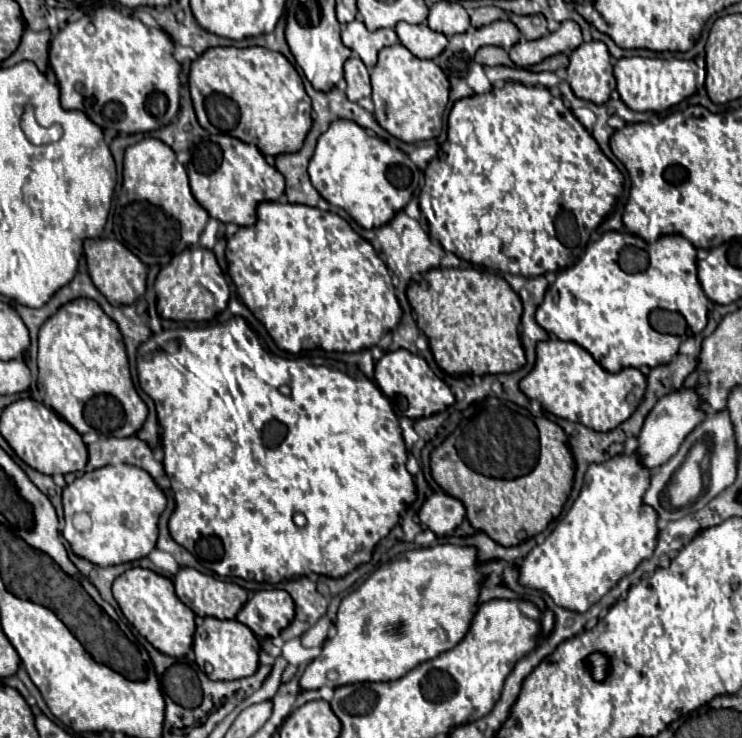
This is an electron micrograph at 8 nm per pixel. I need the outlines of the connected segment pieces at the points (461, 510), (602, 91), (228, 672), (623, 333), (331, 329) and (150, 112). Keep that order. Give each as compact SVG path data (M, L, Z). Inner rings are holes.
M433 494L429 496L421 510L419 520L421 524L427 524L429 530L433 530L437 536L445 536L453 532L465 518L465 506L447 494Z
M585 42L571 54L567 82L573 94L593 104L605 104L615 88L611 54L603 42Z
M201 618L197 622L193 650L197 656L197 666L211 680L239 680L245 676L253 676L259 668L259 642L255 634L237 620Z
M607 232L599 242L587 248L583 258L575 266L569 266L557 274L557 280L545 292L545 300L537 308L535 318L541 328L555 334L559 340L577 342L579 346L589 350L589 354L593 354L593 358L605 370L619 372L621 368L629 366L653 368L659 364L667 364L677 354L681 338L659 334L649 326L649 314L653 308L681 312L687 322L688 336L689 329L695 335L707 326L709 299L697 280L697 258L693 244L679 234L661 236L655 244L647 244L633 234ZM625 248L629 248L629 272L621 270L619 266L619 256Z
M263 202L257 208L257 222L249 228L239 228L229 240L227 240L227 264L229 264L229 276L237 286L237 294L243 300L243 304L255 314L255 318L265 326L265 330L269 332L269 336L275 340L275 344L289 352L289 354L299 354L307 342L309 346L319 346L327 352L359 352L359 350L367 350L371 346L375 346L383 334L391 332L399 318L401 318L401 306L397 302L395 296L395 288L391 284L391 274L387 270L387 266L381 262L381 258L377 256L377 252L373 250L373 246L367 240L361 240L361 236L357 232L353 232L353 228L349 226L347 220L343 220L341 216L333 214L333 212L323 212L319 208L311 208L305 204L281 204L281 202Z
M99 8L91 18L95 32L89 34L83 22L71 22L63 30L59 30L49 48L49 64L55 72L59 90L61 90L61 106L65 110L81 110L85 112L99 128L107 132L121 134L137 134L151 132L161 124L163 114L179 112L179 73L181 66L173 58L173 40L161 28L147 28L141 20L123 16L115 8Z

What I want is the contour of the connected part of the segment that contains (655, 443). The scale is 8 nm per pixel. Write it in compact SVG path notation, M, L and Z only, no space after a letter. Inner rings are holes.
M681 390L681 392L671 392L665 398L661 398L653 410L647 414L645 424L641 428L641 434L637 436L639 444L635 454L639 456L641 464L647 470L655 470L661 464L665 464L681 446L681 442L685 440L685 436L701 422L703 414L699 410L701 398L695 394L695 390Z

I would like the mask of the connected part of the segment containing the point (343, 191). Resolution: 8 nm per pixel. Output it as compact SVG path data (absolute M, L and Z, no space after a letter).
M335 120L329 130L321 134L309 162L309 176L317 192L329 204L343 208L365 230L389 222L397 210L407 206L417 190L415 164L409 156L383 140L369 136L351 120Z

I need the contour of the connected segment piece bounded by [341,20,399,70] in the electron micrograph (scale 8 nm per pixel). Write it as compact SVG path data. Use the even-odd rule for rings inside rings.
M361 20L349 22L349 26L345 26L345 30L341 32L341 38L343 38L343 44L351 52L355 52L365 62L365 66L369 66L369 70L377 64L377 54L381 48L393 46L399 42L395 30L381 28L381 30L369 32Z

